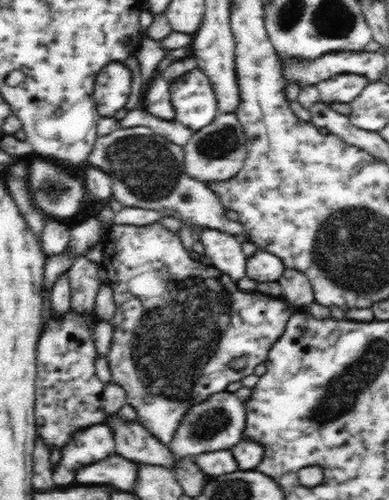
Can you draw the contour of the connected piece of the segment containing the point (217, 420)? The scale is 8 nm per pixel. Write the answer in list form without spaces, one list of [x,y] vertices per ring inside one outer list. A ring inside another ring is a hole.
[[[234,392],[216,393],[206,401],[193,405],[187,411],[175,436],[167,446],[176,457],[199,456],[201,453],[210,453],[220,450],[230,450],[236,443],[244,440],[244,427],[246,421],[246,406]]]

